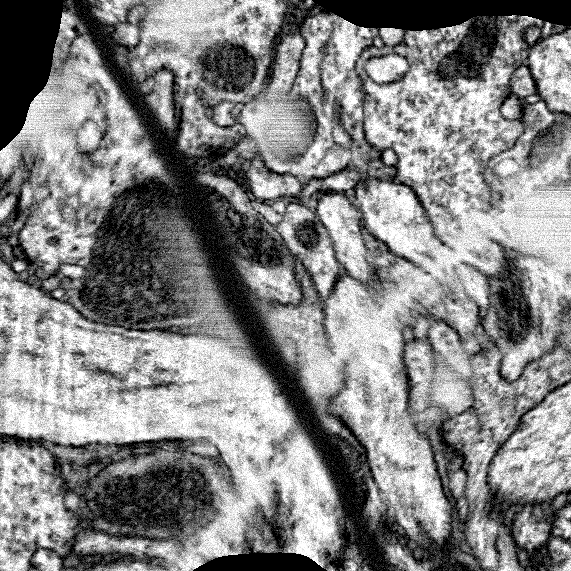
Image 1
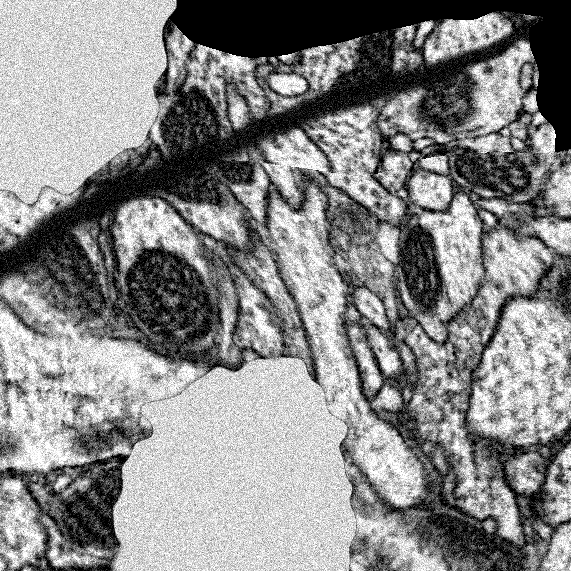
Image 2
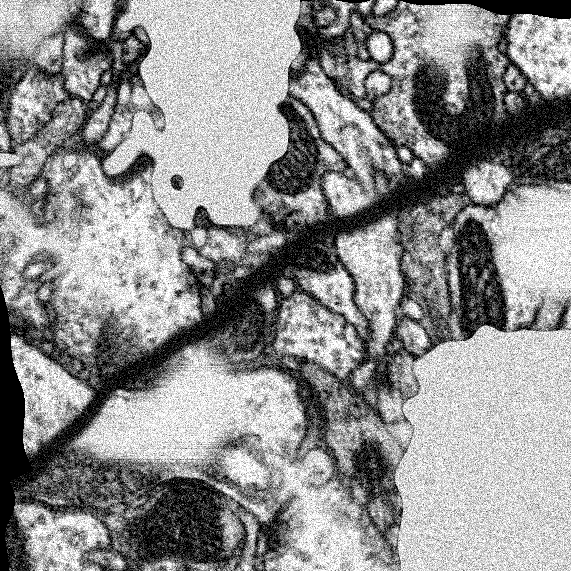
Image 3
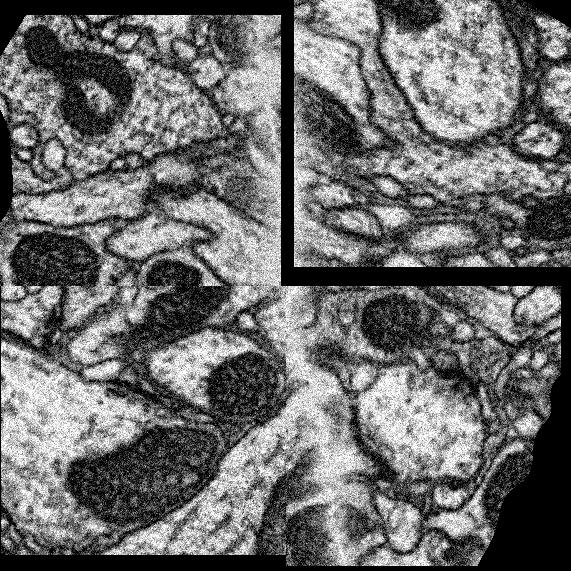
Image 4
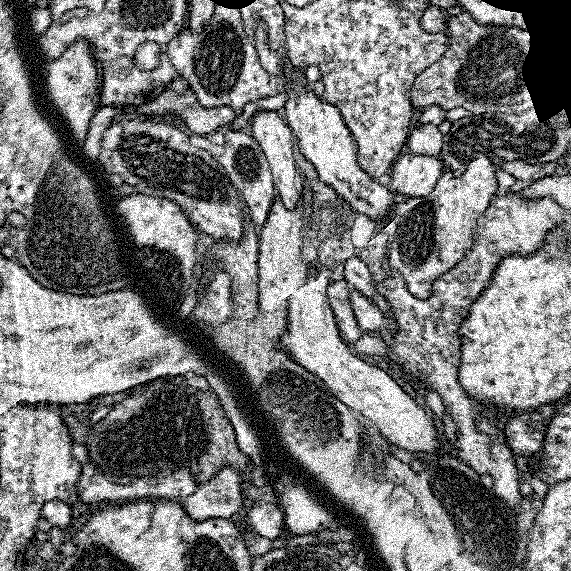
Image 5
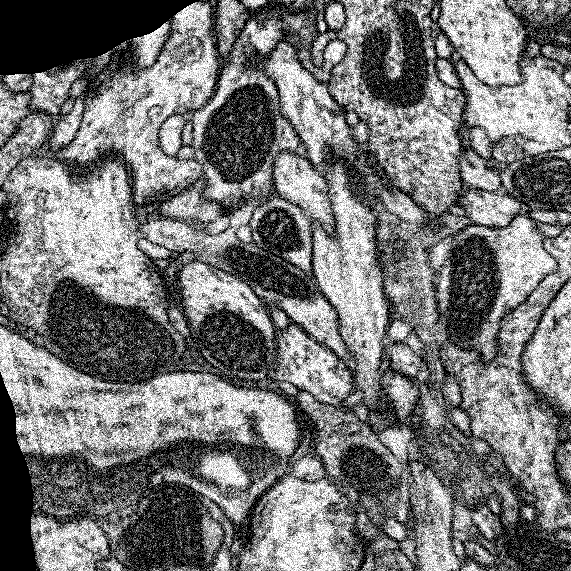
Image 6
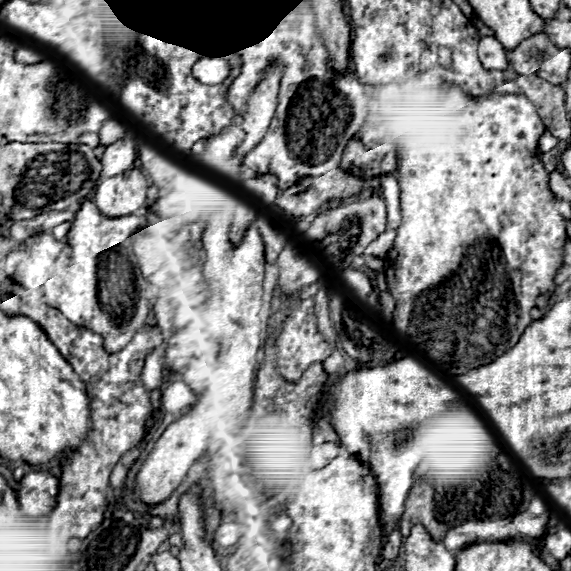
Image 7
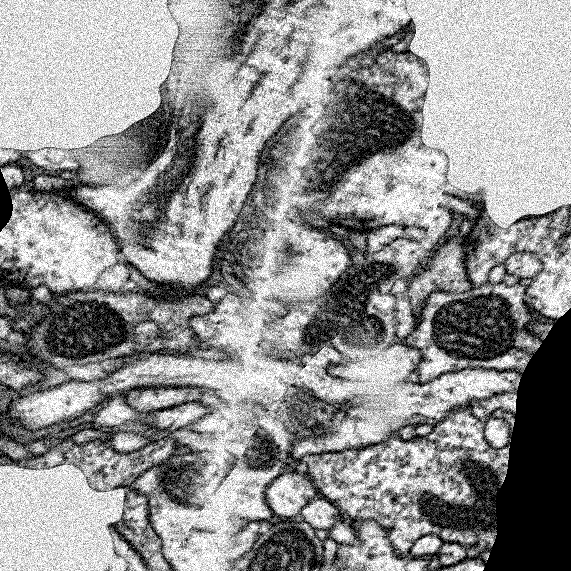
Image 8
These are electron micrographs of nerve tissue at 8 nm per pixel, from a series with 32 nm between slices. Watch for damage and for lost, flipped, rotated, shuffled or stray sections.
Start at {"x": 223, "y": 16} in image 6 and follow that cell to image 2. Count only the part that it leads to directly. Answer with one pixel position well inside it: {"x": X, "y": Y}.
{"x": 180, "y": 43}

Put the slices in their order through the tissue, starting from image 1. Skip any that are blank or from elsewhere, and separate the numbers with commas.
1, 5, 2, 7, 8, 4, 6, 3

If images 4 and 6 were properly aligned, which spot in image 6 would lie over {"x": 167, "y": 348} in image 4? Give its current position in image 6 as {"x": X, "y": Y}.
{"x": 210, "y": 271}

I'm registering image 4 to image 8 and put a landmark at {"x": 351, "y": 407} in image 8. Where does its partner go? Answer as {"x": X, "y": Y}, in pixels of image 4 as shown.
{"x": 187, "y": 191}

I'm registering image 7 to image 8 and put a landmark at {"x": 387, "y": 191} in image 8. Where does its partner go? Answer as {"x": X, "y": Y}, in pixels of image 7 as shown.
{"x": 428, "y": 247}

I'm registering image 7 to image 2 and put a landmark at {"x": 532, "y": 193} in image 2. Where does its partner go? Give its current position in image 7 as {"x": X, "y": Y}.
{"x": 11, "y": 212}

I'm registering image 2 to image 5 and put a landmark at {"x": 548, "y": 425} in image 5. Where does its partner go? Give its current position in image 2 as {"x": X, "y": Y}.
{"x": 549, "y": 466}

